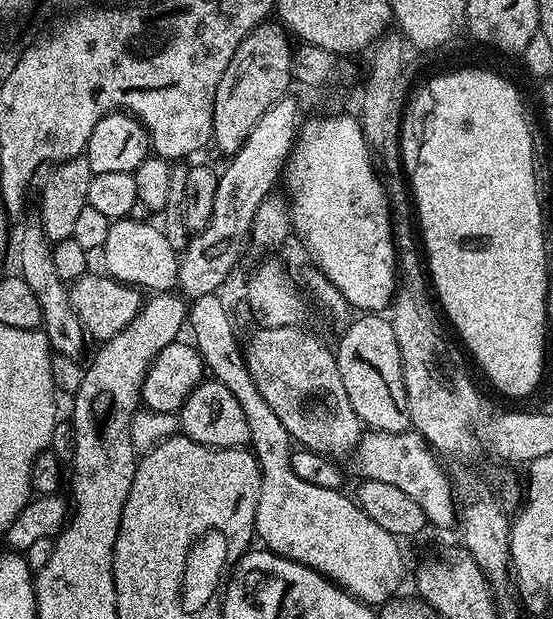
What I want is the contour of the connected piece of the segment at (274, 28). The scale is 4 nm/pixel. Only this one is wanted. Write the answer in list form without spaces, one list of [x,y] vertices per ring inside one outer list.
[[[263,22],[257,24],[245,38],[240,42],[240,46],[236,46],[236,54],[232,54],[232,58],[228,62],[228,66],[224,66],[224,74],[220,74],[220,86],[216,86],[216,102],[212,106],[212,141],[213,147],[218,147],[226,158],[235,156],[240,150],[240,146],[244,146],[244,142],[248,138],[248,134],[252,130],[252,126],[256,126],[256,122],[260,122],[260,118],[264,118],[264,114],[272,105],[291,91],[290,82],[292,84],[291,68],[293,66],[293,54],[295,49],[290,46],[291,37],[288,35],[281,23]]]

